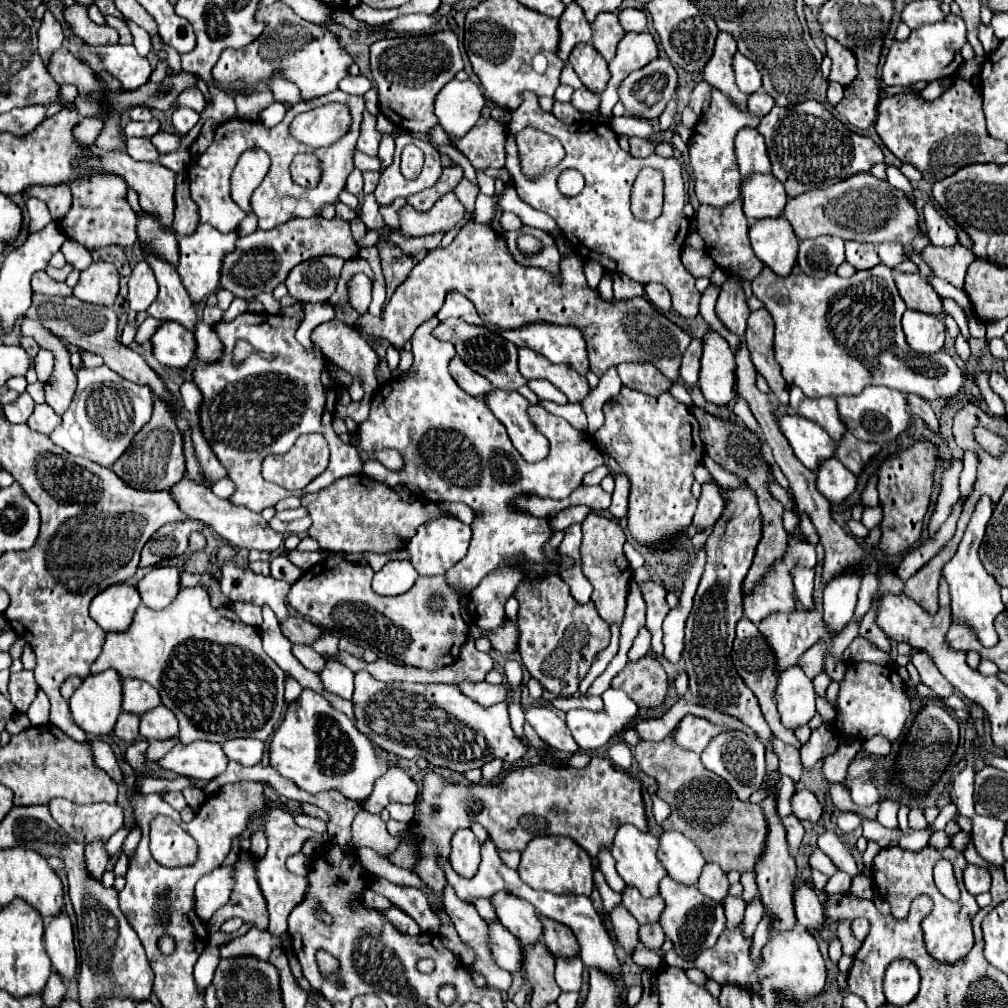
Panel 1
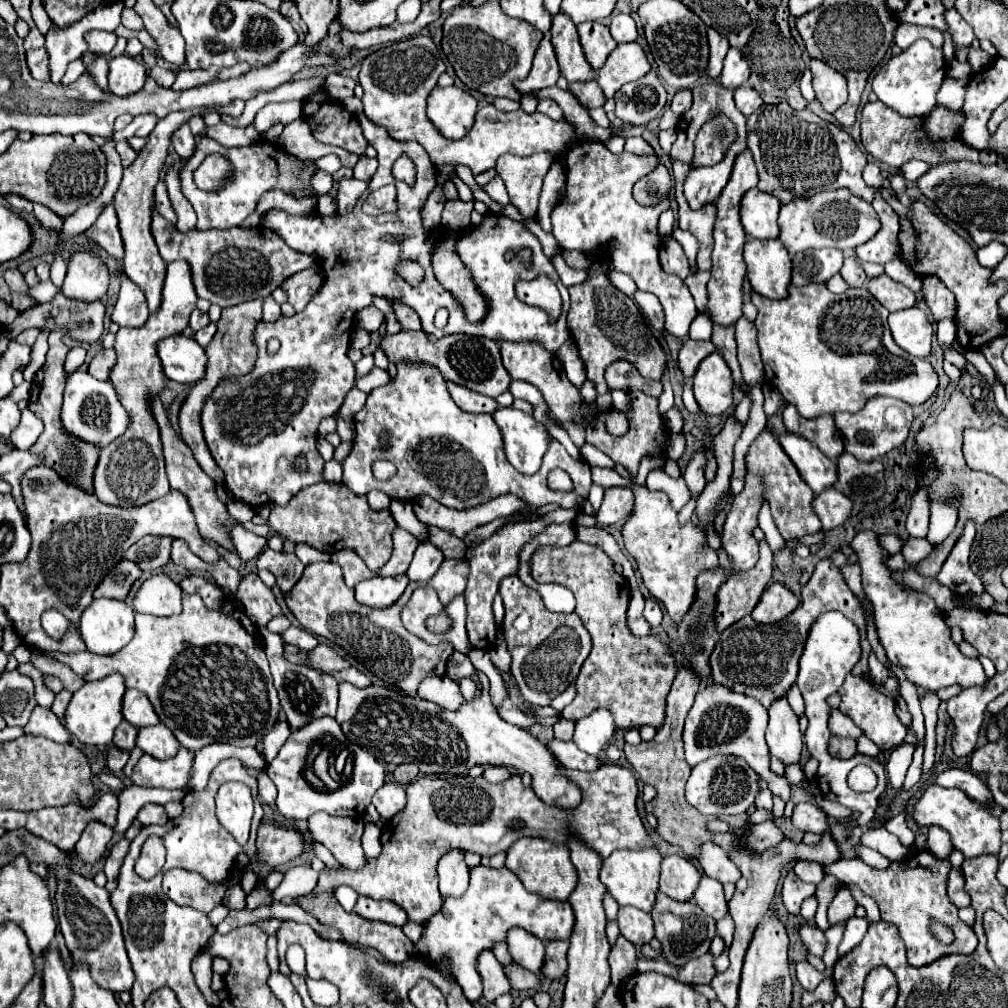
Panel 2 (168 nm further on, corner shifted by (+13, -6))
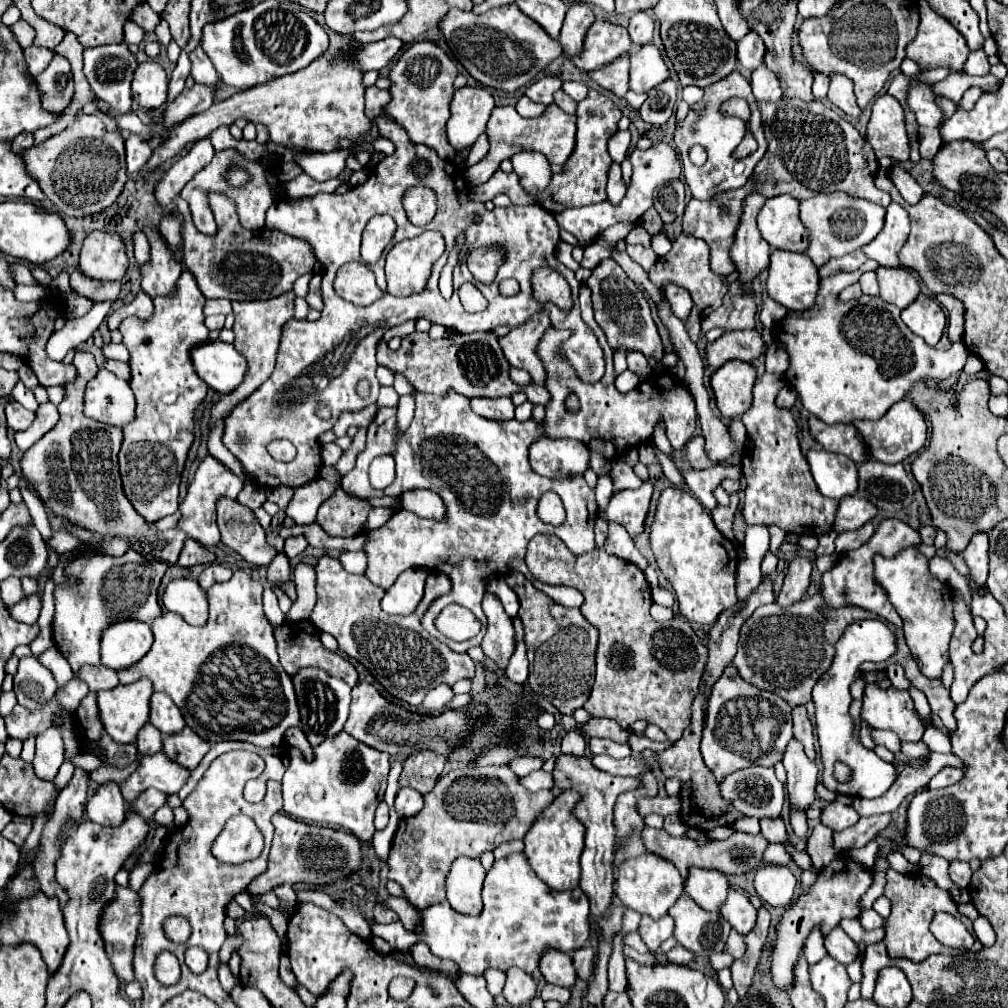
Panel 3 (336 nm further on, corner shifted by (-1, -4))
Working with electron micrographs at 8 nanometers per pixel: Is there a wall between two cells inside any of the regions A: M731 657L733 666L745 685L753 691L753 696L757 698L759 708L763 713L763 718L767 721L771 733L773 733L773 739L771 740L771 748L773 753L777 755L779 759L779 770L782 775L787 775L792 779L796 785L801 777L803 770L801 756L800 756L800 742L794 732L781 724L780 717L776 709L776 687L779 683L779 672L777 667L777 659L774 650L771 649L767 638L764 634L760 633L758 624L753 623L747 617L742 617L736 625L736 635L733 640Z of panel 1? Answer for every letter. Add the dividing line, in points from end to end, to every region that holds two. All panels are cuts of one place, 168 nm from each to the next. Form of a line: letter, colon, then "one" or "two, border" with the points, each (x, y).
A: two, border (774, 736), (784, 743), (798, 748)

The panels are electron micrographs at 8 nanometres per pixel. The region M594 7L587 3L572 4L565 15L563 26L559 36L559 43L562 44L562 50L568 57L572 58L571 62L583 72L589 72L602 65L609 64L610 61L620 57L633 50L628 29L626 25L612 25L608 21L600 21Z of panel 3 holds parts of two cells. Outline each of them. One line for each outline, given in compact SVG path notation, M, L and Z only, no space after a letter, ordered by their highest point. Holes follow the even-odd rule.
M587 3L572 4L565 15L559 36L562 50L570 58L575 58L582 52L584 36L597 19L594 7Z
M597 18L584 36L582 52L571 62L583 72L589 72L633 50L626 25L612 25Z

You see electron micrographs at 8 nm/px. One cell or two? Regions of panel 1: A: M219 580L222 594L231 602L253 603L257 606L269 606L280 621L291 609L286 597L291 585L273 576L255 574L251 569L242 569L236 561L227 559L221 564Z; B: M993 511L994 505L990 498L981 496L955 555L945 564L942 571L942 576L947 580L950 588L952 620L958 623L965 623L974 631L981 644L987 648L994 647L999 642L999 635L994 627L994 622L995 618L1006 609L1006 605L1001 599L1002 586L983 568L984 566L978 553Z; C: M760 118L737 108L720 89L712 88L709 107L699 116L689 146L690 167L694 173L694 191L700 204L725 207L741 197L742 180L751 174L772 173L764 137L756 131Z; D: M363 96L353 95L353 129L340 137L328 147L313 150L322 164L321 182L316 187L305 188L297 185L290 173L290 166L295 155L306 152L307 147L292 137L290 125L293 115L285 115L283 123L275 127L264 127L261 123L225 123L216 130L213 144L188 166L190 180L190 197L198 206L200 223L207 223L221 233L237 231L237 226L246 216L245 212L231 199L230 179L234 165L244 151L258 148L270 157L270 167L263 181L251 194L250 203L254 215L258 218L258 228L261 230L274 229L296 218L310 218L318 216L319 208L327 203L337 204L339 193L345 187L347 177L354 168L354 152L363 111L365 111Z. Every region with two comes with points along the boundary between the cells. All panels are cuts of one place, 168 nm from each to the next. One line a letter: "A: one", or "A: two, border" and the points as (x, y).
A: one
B: one
C: two, border (755, 128), (745, 127), (733, 141), (737, 168), (742, 179)
D: one

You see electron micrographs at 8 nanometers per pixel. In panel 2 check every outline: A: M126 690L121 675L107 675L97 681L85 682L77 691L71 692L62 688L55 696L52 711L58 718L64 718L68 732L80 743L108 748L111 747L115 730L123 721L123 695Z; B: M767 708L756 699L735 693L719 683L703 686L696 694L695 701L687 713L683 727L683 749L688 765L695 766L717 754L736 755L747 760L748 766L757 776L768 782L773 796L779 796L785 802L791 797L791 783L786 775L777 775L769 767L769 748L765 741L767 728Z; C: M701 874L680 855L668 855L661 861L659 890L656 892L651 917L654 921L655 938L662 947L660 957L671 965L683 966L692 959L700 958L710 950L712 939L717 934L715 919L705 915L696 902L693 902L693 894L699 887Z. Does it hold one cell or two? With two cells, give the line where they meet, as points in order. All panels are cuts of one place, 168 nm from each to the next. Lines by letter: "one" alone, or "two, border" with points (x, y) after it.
A: two, border (73, 692), (63, 710), (63, 716)
B: one
C: two, border (659, 890), (677, 900), (692, 900)

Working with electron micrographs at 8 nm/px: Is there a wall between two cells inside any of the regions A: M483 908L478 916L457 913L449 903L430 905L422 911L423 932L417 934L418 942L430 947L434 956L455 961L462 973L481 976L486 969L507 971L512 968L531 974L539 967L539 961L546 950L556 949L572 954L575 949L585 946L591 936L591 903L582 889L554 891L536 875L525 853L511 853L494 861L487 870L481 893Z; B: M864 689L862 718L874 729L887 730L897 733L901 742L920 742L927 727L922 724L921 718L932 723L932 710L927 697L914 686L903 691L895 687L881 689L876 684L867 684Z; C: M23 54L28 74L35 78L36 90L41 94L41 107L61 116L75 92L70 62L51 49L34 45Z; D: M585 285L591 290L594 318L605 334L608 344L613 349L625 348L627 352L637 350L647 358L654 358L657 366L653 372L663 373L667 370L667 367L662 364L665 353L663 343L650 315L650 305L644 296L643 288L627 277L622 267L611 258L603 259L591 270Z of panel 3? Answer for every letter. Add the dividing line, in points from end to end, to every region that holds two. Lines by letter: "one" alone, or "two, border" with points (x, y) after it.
A: one
B: two, border (909, 691), (913, 707), (920, 718)
C: two, border (54, 53), (46, 68), (34, 77)
D: one

